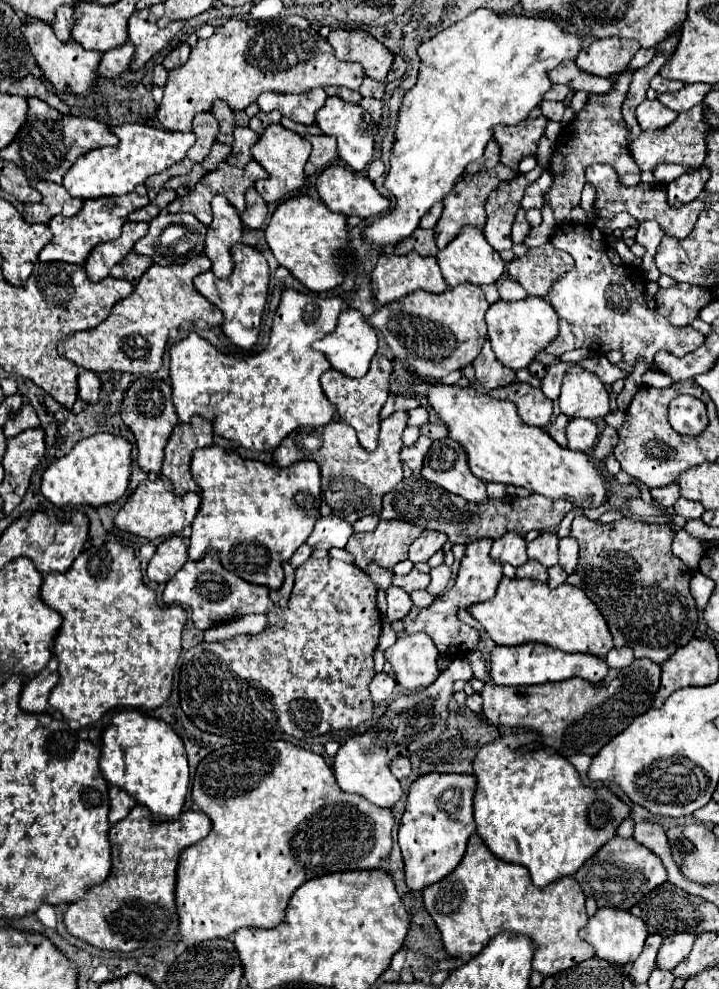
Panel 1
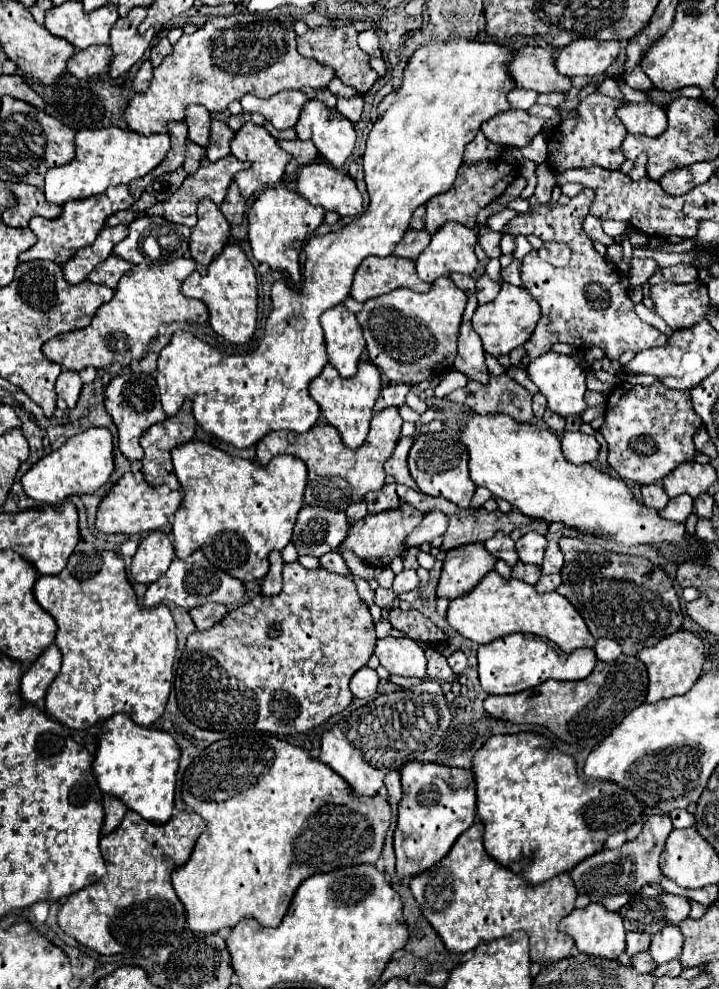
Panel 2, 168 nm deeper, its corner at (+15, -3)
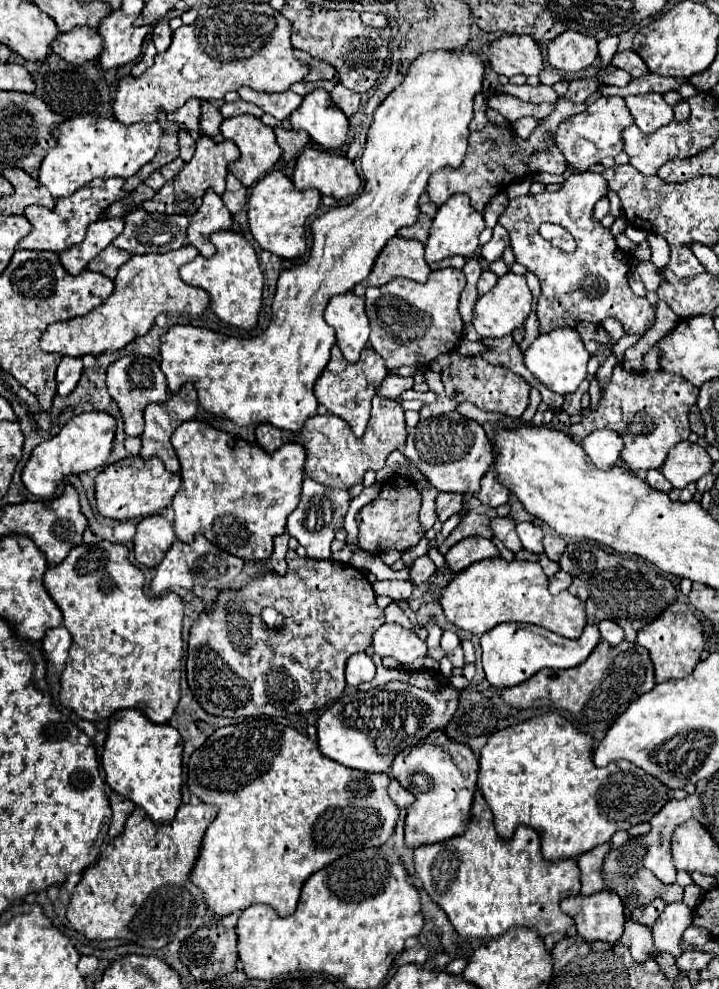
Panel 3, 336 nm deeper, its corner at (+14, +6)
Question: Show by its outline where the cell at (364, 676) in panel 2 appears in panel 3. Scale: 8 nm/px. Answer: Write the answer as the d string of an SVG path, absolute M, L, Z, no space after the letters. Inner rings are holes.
M355 653L347 659L347 665L345 665L347 685L359 685L359 683L371 681L373 677L375 677L375 665L369 655Z

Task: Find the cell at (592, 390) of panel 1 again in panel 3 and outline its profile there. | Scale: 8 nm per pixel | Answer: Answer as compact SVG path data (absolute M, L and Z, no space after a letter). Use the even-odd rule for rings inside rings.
M561 327L561 329L553 329L551 333L539 335L525 351L525 365L527 369L543 383L547 385L551 391L567 395L577 391L579 383L585 379L587 375L587 361L589 361L589 351L583 347L583 339L577 333L577 329L569 329L569 327Z

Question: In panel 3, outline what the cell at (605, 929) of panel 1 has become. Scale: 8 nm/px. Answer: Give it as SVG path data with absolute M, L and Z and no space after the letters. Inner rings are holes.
M613 891L567 897L561 901L561 909L565 913L575 913L573 921L577 925L577 933L589 943L617 943L623 935L623 903L621 897Z

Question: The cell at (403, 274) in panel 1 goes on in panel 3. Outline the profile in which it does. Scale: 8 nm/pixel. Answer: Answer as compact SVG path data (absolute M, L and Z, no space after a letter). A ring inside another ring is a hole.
M397 235L385 245L369 277L353 287L353 293L363 297L367 287L381 287L395 277L407 277L407 279L425 283L429 273L431 269L423 257L423 245L419 241L403 239Z

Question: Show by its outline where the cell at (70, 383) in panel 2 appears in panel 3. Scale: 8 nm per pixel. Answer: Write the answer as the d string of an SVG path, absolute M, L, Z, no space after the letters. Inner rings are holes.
M63 357L59 367L57 367L57 393L61 397L69 395L75 389L81 373L83 373L83 361L81 359Z

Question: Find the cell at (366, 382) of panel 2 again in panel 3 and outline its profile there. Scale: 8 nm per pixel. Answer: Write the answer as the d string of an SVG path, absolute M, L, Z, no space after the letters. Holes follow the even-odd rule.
M335 345L331 349L331 361L325 367L323 375L319 377L319 381L315 383L315 397L321 405L327 407L327 411L331 415L337 415L341 419L345 419L353 433L357 437L361 437L365 433L367 421L369 421L369 413L371 413L371 399L375 397L377 385L385 379L387 369L383 363L383 357L377 355L371 347L361 351L361 359L357 363L347 363L339 351L339 347Z

